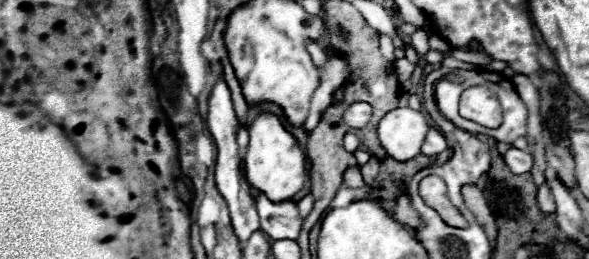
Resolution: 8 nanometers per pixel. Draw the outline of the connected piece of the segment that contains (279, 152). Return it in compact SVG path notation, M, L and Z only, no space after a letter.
M260 113L248 129L250 143L244 157L244 173L248 183L266 195L272 203L292 199L304 185L306 179L306 157L296 139L284 129L282 121L272 113Z

